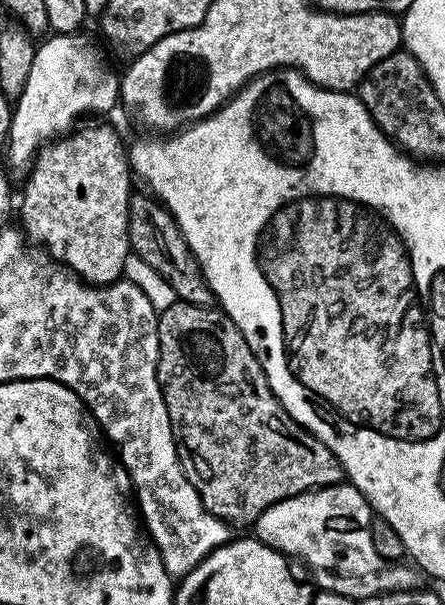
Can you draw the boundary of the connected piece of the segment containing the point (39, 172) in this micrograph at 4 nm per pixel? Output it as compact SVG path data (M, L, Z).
M84 127L73 130L71 133L53 141L44 144L36 153L36 160L32 162L32 170L28 172L24 183L24 196L19 196L18 211L20 207L20 223L27 242L33 248L45 247L49 251L51 258L57 264L63 265L67 270L77 274L86 283L93 285L103 285L105 283L114 283L124 275L124 262L128 260L130 248L128 245L128 202L132 200L134 194L133 176L130 174L130 164L128 162L128 152L126 143L120 140L120 135L112 127Z

